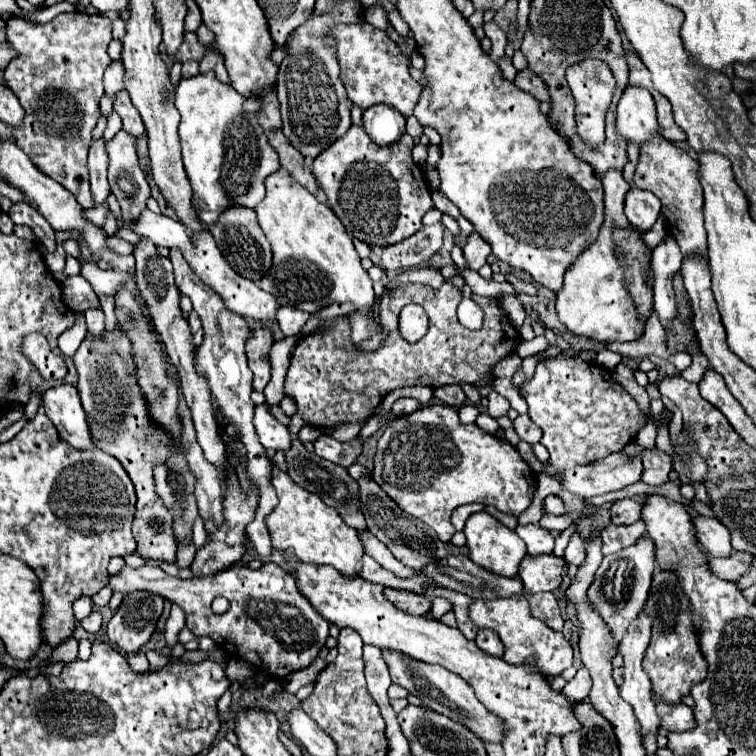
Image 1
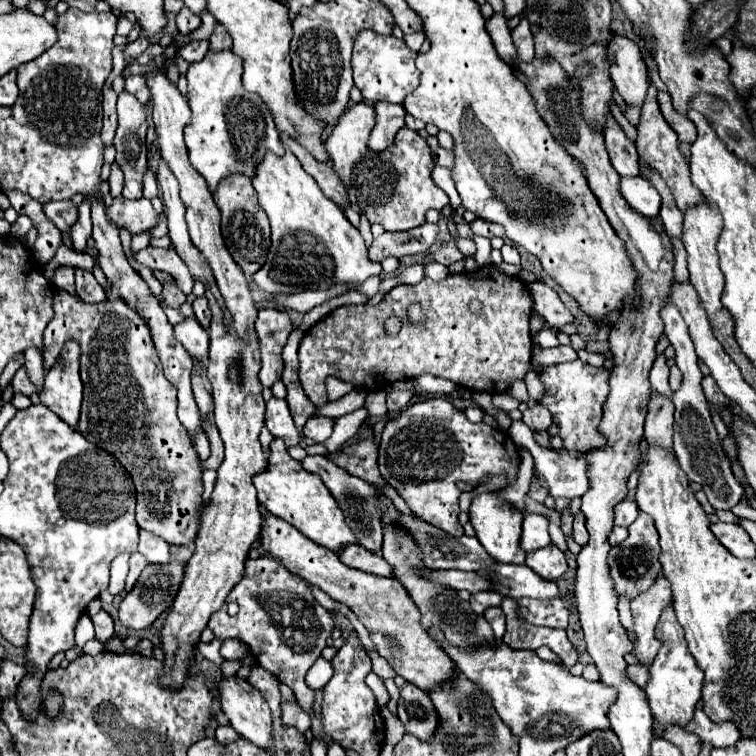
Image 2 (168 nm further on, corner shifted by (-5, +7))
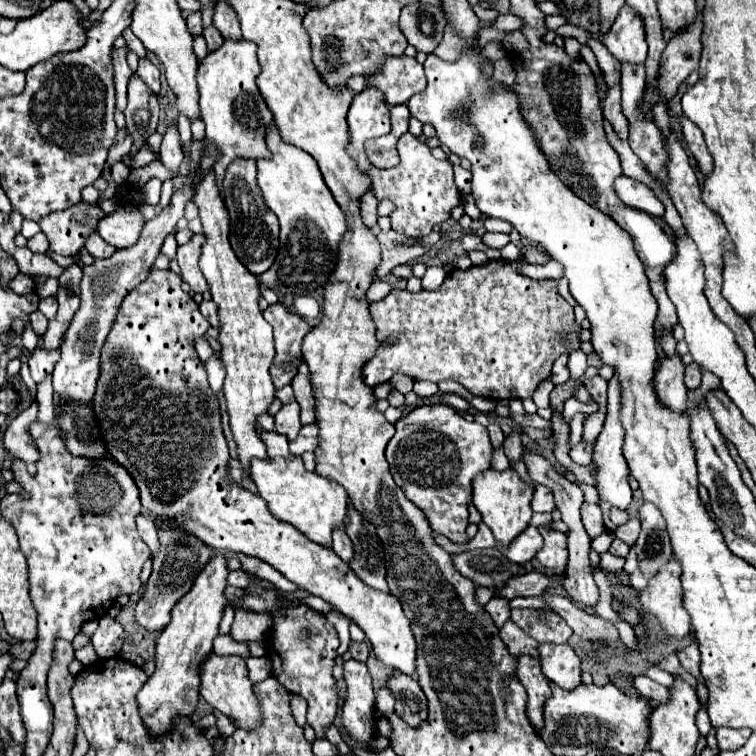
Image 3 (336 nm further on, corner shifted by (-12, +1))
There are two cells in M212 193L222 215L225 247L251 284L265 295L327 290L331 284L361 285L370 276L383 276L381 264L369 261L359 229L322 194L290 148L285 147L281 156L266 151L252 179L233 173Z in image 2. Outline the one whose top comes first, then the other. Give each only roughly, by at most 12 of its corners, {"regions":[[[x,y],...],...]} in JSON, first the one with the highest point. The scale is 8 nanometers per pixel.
{"regions":[[[285,147],[252,186],[265,295],[383,276],[359,229]],[[233,173],[212,193],[233,261],[251,279],[272,244],[252,179]]]}

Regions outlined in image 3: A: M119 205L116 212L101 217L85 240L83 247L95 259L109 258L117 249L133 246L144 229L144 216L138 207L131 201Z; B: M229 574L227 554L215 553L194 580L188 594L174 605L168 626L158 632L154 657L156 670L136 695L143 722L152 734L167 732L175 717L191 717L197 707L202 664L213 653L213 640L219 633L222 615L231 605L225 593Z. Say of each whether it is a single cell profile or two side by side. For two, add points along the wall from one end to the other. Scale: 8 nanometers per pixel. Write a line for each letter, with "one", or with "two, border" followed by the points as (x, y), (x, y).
A: two, border (96, 228), (96, 231), (105, 241), (117, 248)
B: one

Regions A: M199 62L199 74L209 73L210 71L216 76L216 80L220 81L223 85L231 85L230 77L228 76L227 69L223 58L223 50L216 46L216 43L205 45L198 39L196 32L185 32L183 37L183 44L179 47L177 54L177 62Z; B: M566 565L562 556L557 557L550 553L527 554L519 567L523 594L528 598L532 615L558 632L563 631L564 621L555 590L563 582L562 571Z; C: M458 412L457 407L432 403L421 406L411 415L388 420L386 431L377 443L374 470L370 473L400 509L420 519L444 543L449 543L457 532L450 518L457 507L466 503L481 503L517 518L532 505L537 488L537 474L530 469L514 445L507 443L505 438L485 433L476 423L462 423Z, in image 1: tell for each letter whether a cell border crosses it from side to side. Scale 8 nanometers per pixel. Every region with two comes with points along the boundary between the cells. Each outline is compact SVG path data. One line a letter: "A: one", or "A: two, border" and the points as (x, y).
A: two, border (222, 56), (214, 51), (209, 51), (199, 62)
B: two, border (554, 592), (533, 592), (527, 596)
C: one

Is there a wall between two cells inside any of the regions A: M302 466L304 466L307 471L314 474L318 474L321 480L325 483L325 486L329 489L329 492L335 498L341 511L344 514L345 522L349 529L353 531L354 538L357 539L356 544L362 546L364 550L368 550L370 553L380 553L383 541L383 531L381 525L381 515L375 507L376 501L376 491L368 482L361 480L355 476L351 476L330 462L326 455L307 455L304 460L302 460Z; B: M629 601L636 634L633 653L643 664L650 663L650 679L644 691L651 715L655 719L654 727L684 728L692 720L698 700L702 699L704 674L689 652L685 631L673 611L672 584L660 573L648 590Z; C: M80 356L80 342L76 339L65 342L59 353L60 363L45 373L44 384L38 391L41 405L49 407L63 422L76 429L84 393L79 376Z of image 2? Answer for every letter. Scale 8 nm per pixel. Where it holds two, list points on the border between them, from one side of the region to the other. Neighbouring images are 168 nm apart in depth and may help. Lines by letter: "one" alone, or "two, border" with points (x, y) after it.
A: one
B: two, border (671, 605), (660, 614), (655, 627), (655, 634), (661, 644), (654, 655), (652, 663)
C: one

